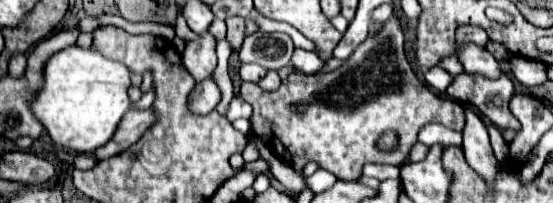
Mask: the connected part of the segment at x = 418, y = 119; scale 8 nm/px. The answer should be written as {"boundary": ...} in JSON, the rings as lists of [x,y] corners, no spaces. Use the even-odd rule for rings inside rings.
{"boundary":[[[391,17],[383,25],[383,31],[379,31],[379,39],[363,41],[357,47],[355,55],[351,55],[341,69],[321,75],[305,75],[301,69],[293,69],[293,73],[275,91],[263,91],[255,83],[241,83],[239,97],[253,107],[251,115],[253,135],[259,135],[259,139],[263,139],[263,143],[267,143],[267,147],[271,147],[277,157],[289,163],[295,171],[301,171],[307,161],[317,161],[323,169],[327,169],[341,181],[359,179],[365,163],[401,165],[411,145],[417,141],[417,131],[425,123],[441,123],[455,131],[461,131],[465,123],[463,107],[457,101],[435,95],[413,73],[403,51],[403,29],[399,25],[399,19],[395,17]],[[385,131],[395,131],[399,139],[397,147],[391,151],[383,151],[377,145],[379,137]]]}

